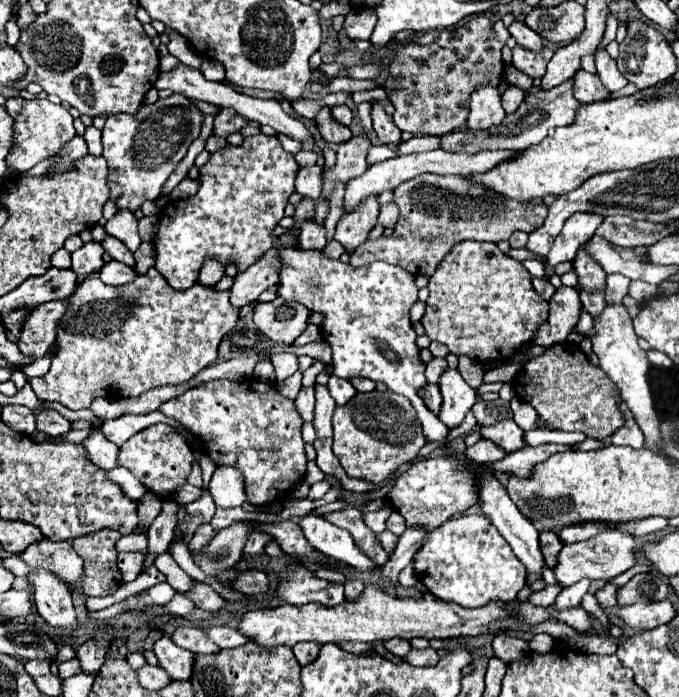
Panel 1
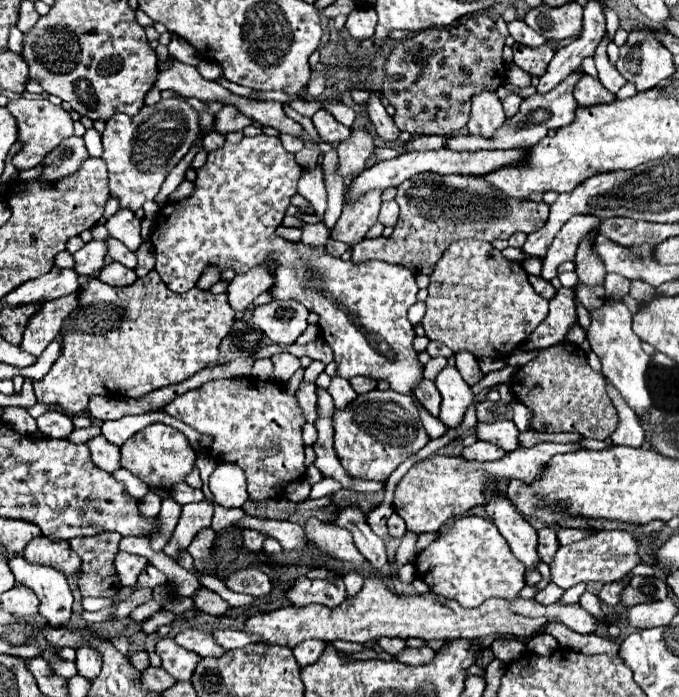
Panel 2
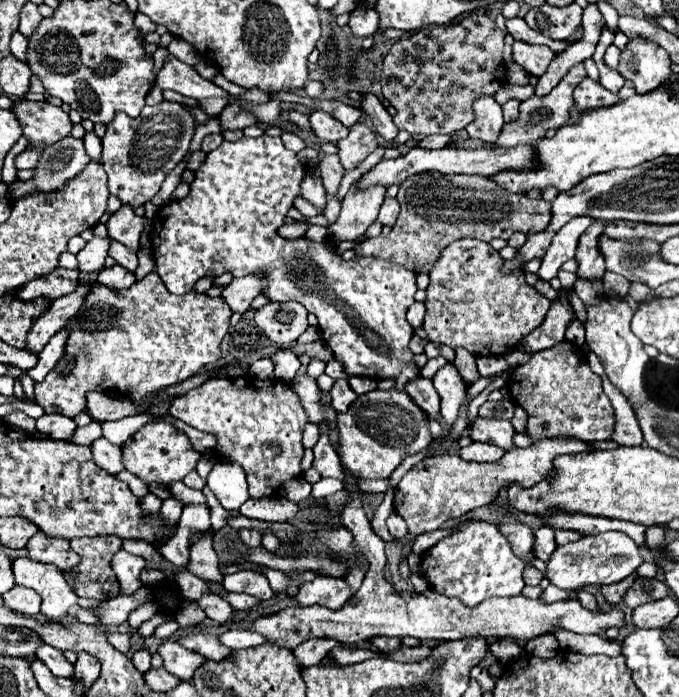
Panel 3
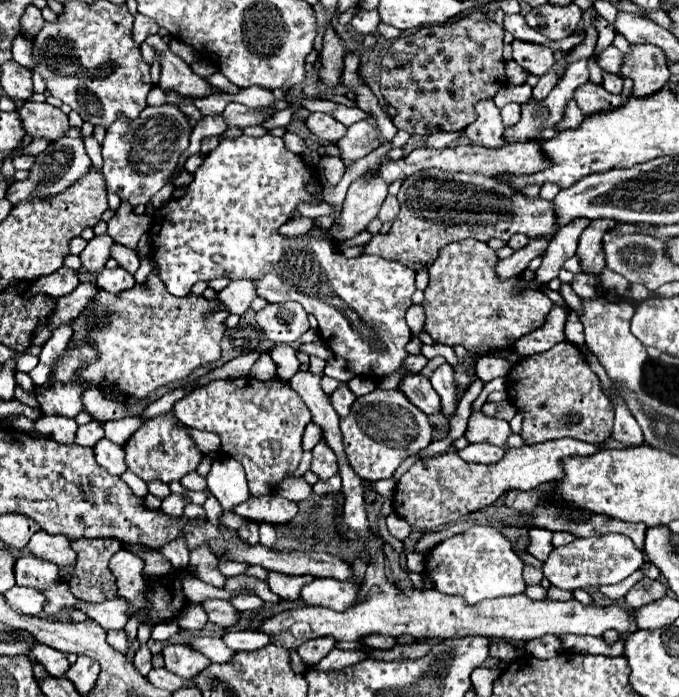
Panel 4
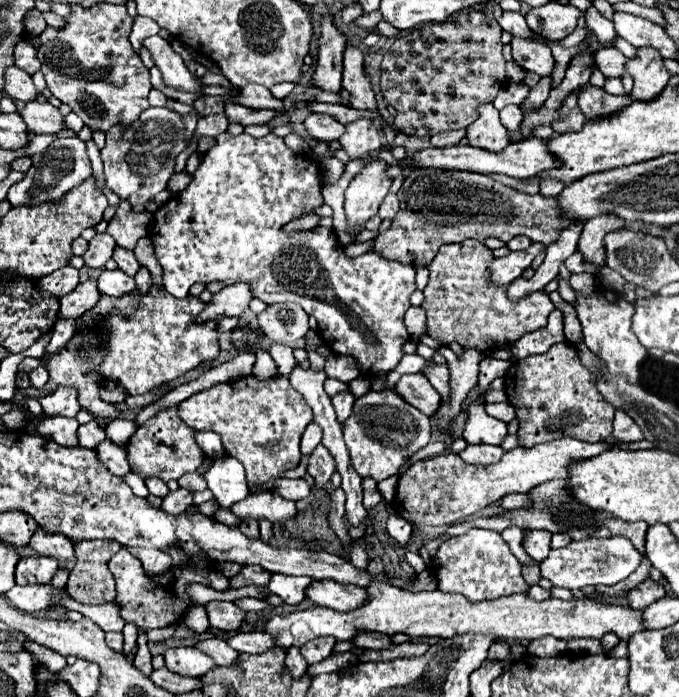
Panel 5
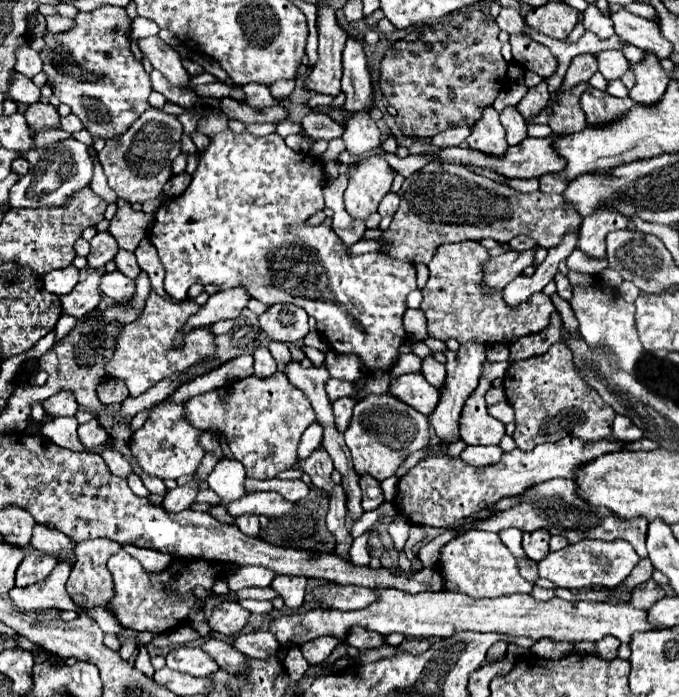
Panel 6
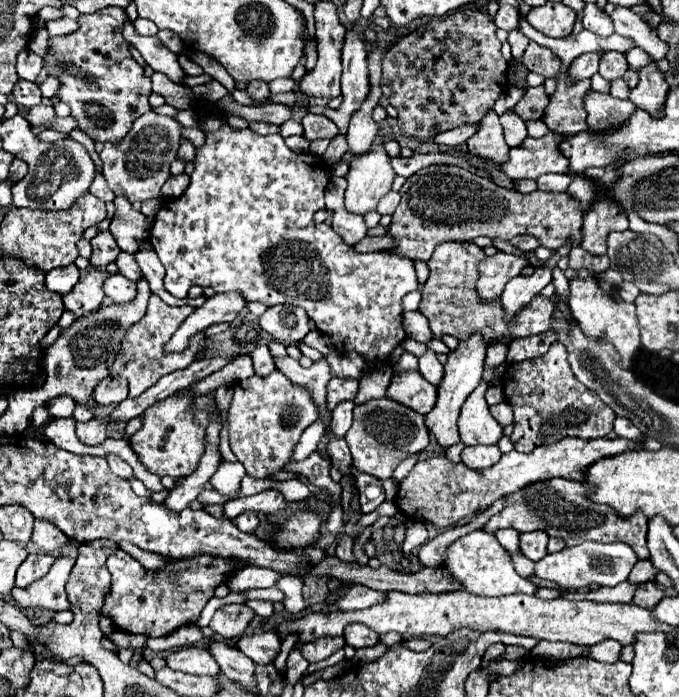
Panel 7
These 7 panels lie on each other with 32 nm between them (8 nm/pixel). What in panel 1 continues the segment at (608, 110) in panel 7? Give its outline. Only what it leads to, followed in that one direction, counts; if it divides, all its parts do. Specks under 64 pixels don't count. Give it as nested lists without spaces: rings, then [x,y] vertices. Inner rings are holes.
[[[580,68],[574,76],[574,98],[582,104],[590,104],[596,100],[606,100],[608,90],[600,82],[598,74],[592,74],[592,72],[586,72]]]

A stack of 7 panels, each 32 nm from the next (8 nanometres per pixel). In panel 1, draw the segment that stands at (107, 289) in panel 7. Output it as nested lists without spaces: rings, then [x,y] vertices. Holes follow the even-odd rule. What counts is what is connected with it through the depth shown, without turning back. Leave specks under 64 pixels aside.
[[[118,260],[106,262],[106,264],[102,266],[102,270],[100,270],[100,280],[102,280],[104,284],[110,284],[110,286],[126,284],[126,282],[134,280],[134,276],[136,276],[134,268],[126,266],[126,264],[118,262]]]

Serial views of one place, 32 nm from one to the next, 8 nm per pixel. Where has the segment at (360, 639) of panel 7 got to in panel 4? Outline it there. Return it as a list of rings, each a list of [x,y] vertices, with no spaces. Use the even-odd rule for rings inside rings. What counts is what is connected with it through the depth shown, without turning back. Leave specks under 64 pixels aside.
[[[380,634],[364,638],[364,644],[370,646],[370,648],[376,648],[376,650],[390,650],[390,648],[396,646],[396,642],[398,642],[396,638],[392,638],[392,636],[380,636]]]

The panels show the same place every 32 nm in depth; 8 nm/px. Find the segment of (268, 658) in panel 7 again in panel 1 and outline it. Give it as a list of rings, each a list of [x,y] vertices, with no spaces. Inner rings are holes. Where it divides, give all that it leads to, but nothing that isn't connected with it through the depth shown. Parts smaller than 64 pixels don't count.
[[[208,626],[208,628],[204,628],[204,632],[220,648],[236,648],[236,646],[242,646],[248,642],[248,638],[242,636],[238,630],[232,630],[226,626]]]

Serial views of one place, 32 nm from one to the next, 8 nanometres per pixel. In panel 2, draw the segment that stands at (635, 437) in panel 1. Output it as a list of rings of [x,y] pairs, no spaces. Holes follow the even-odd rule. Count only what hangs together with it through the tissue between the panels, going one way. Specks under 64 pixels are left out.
[[[608,388],[608,394],[620,416],[620,424],[618,424],[616,432],[612,434],[612,444],[616,444],[616,446],[624,444],[624,446],[632,446],[632,448],[644,446],[644,430],[642,430],[636,414],[632,412],[632,408],[628,408],[628,404],[620,396],[620,392],[616,392],[616,388]]]

